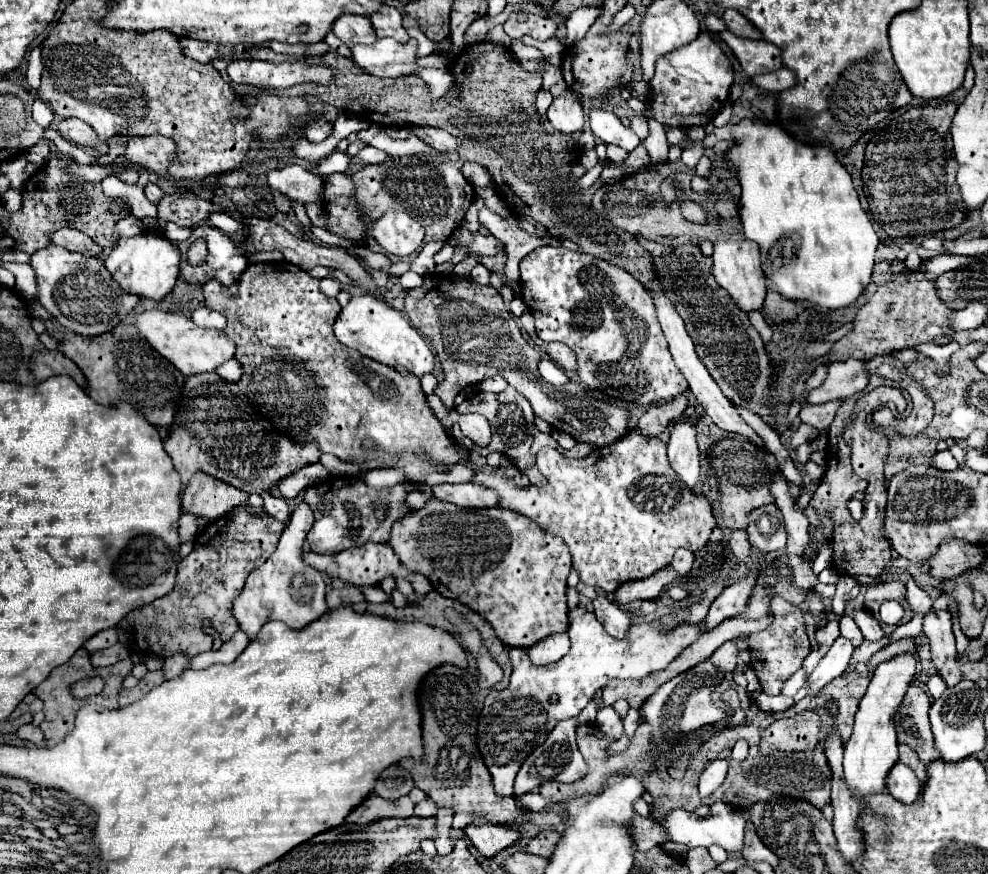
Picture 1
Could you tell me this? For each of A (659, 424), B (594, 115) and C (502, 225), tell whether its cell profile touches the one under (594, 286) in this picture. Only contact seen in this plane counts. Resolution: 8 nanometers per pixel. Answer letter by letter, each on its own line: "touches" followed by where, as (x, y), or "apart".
A: touches (673, 398)
B: apart
C: touches (534, 249)

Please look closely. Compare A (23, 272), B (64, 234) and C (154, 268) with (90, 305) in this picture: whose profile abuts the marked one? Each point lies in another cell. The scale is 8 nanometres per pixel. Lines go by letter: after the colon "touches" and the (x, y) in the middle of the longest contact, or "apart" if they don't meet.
A: touches (36, 279)
B: touches (75, 251)
C: touches (117, 282)

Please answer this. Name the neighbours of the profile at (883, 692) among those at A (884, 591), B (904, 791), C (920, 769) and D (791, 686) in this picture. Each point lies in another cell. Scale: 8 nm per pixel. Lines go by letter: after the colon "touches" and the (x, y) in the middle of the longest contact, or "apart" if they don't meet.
A: apart
B: touches (888, 775)
C: touches (897, 752)
D: apart

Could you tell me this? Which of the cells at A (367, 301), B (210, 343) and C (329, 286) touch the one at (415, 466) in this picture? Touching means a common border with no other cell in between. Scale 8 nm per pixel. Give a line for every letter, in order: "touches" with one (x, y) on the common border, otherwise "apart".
A: touches (367, 356)
B: touches (232, 342)
C: touches (323, 292)

